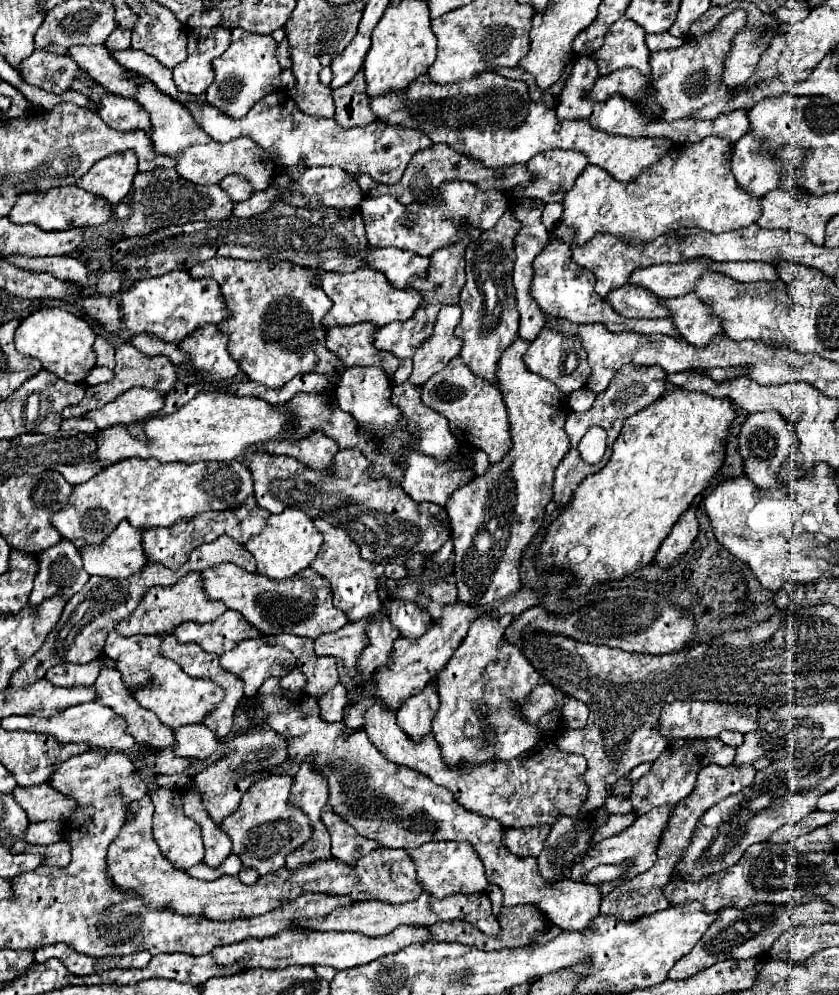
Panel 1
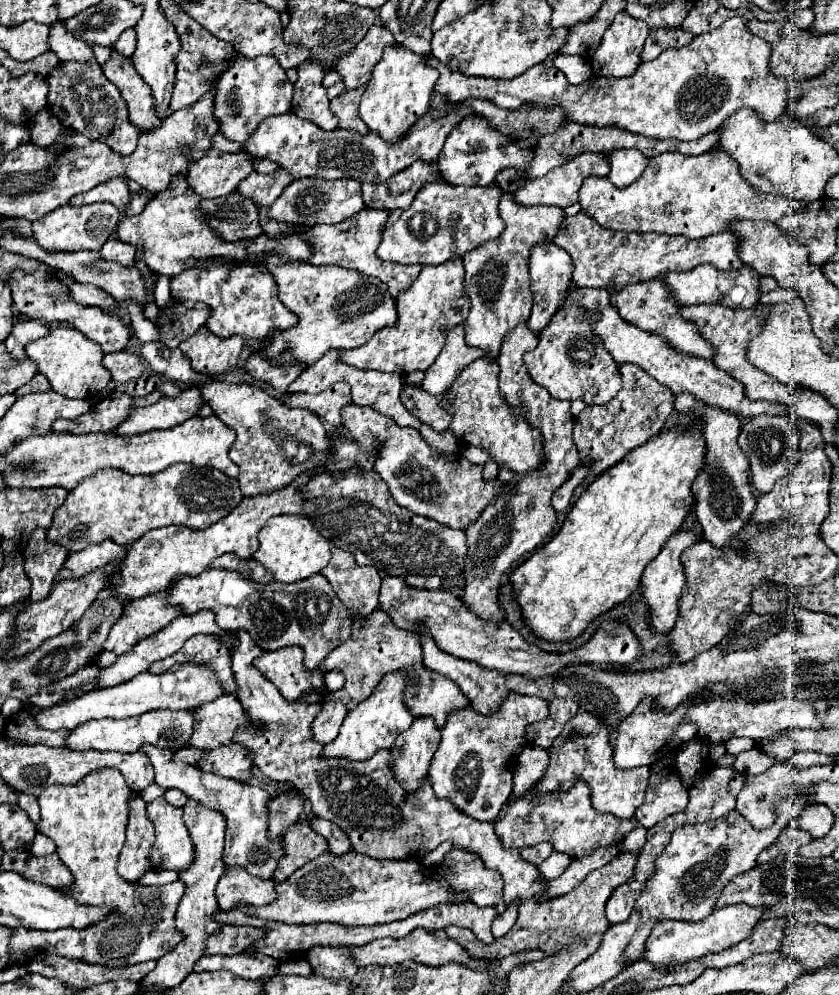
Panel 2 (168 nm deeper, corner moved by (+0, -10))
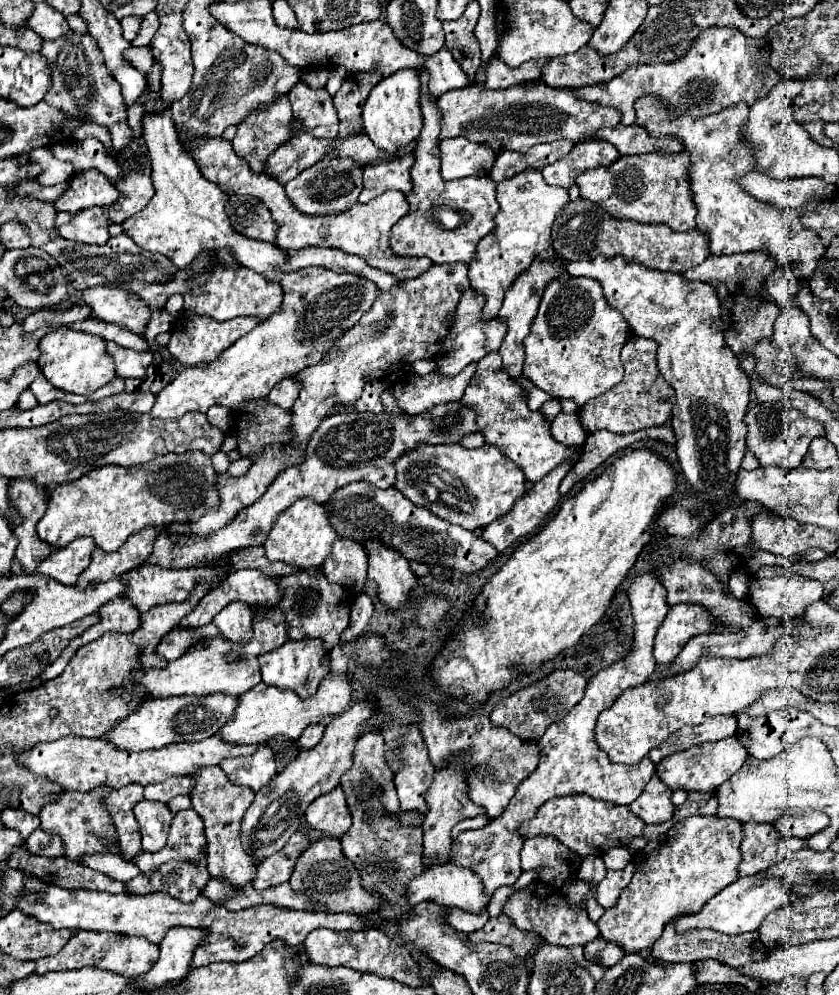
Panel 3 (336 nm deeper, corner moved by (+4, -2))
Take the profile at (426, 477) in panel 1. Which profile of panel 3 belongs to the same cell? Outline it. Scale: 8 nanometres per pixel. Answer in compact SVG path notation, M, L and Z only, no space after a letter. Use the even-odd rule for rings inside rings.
M418 443L416 449L400 455L394 461L394 467L396 467L394 489L398 489L414 505L428 509L430 513L434 513L440 519L446 519L448 523L462 525L468 531L480 529L492 523L492 519L506 515L512 509L512 503L520 499L520 495L524 495L526 491L526 477L520 471L520 467L516 467L516 463L512 463L512 459L508 459L496 445L488 445L488 443L482 445L480 449L466 449L458 443L452 445Z

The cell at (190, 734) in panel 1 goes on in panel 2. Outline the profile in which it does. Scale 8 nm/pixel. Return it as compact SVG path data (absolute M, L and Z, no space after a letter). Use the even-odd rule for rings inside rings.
M228 745L228 747L218 747L208 751L198 767L204 771L246 783L252 779L254 763L248 751L244 751L244 747Z

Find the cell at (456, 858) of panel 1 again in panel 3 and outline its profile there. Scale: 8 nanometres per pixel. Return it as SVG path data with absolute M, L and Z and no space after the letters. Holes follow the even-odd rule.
M648 571L644 575L638 575L632 581L628 597L630 597L632 615L634 615L634 649L632 649L632 653L626 659L610 665L608 669L598 671L588 681L584 699L576 707L572 707L572 711L564 719L560 719L558 723L552 723L548 727L548 731L538 741L540 763L518 785L516 795L510 799L506 811L482 829L462 831L456 837L456 841L452 843L452 851L450 851L452 863L468 867L474 873L478 873L486 895L492 895L502 885L512 885L520 877L520 873L522 873L520 847L522 847L524 839L520 839L518 827L522 821L532 819L542 803L546 803L552 797L560 797L560 795L584 793L584 795L590 795L592 799L610 801L616 805L630 805L644 791L648 779L656 771L656 765L648 757L644 757L634 767L622 765L622 763L620 765L612 763L608 759L608 755L604 755L604 751L598 747L596 733L594 733L598 715L604 709L612 707L612 703L618 699L618 695L624 689L646 683L648 677L652 675L652 671L656 669L656 661L652 655L654 637L670 609L666 603L666 587L662 585L662 581L656 575L652 575L652 571Z

